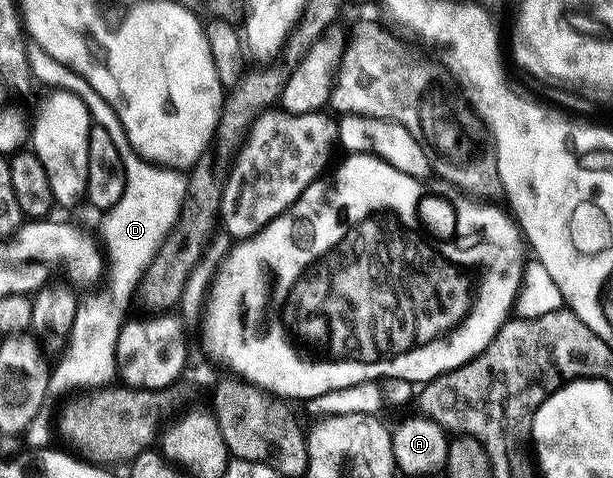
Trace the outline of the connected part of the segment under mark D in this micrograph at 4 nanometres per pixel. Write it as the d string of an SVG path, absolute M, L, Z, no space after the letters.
M29 41L28 59L30 60L30 72L37 83L44 88L57 88L69 90L86 104L88 115L93 123L106 128L110 141L118 147L118 156L122 156L122 164L126 168L126 188L122 192L122 200L111 206L103 215L104 223L98 229L103 247L106 249L106 258L110 265L106 270L106 283L108 282L108 298L88 298L79 303L74 316L74 328L70 332L68 347L64 349L60 362L51 367L49 376L49 395L68 394L71 390L91 391L93 388L104 388L109 385L111 378L118 374L116 367L116 345L118 344L118 332L126 321L124 309L128 306L132 294L137 293L140 279L144 277L150 260L158 252L158 248L166 240L166 236L174 228L174 224L180 215L180 209L186 196L187 177L181 171L172 169L171 166L163 166L149 161L128 143L126 132L122 128L122 120L86 84L78 72L66 68L50 52L46 52L36 41Z

